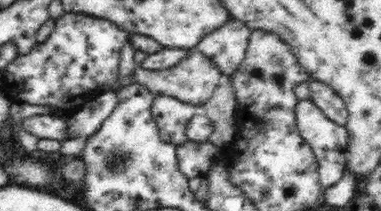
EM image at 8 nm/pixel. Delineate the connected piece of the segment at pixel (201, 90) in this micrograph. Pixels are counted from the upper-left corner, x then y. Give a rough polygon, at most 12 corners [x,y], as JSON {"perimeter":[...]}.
{"perimeter":[[193,50],[176,67],[138,67],[134,81],[155,95],[202,106],[222,76]]}

